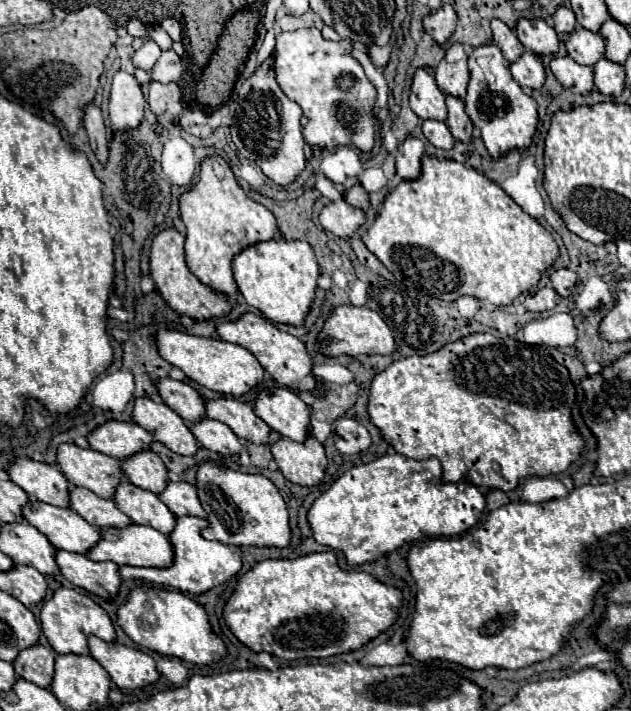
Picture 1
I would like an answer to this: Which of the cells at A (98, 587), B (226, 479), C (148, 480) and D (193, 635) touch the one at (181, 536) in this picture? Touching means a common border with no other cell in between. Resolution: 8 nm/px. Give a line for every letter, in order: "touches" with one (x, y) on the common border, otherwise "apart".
A: touches (119, 574)
B: touches (214, 539)
C: apart
D: touches (181, 591)

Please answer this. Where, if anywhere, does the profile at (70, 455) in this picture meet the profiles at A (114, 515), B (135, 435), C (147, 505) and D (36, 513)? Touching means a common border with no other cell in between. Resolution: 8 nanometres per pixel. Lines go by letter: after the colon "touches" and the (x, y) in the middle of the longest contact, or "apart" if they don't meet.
A: touches (90, 491)
B: touches (104, 453)
C: touches (115, 487)
D: apart

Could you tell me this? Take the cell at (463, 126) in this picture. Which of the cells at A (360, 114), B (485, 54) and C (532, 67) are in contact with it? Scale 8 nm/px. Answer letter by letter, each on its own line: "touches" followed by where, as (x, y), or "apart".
A: apart
B: touches (468, 115)
C: apart

